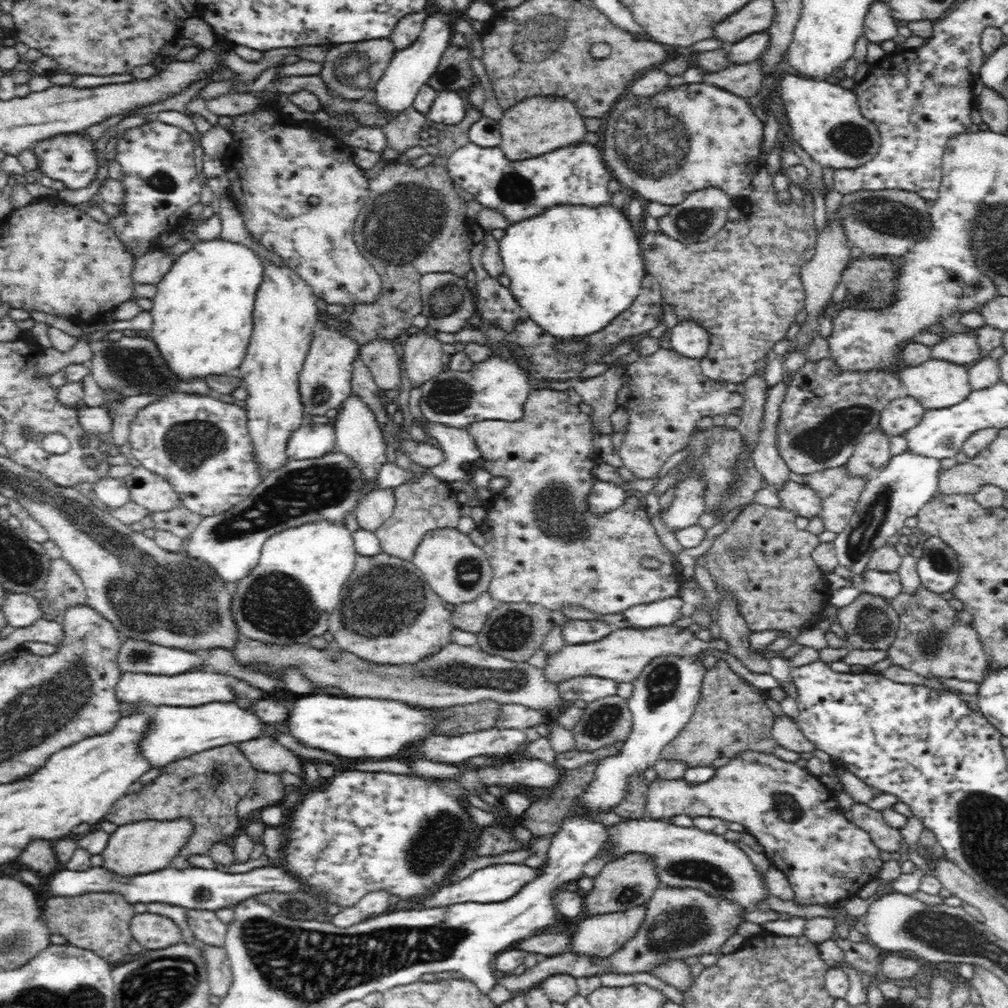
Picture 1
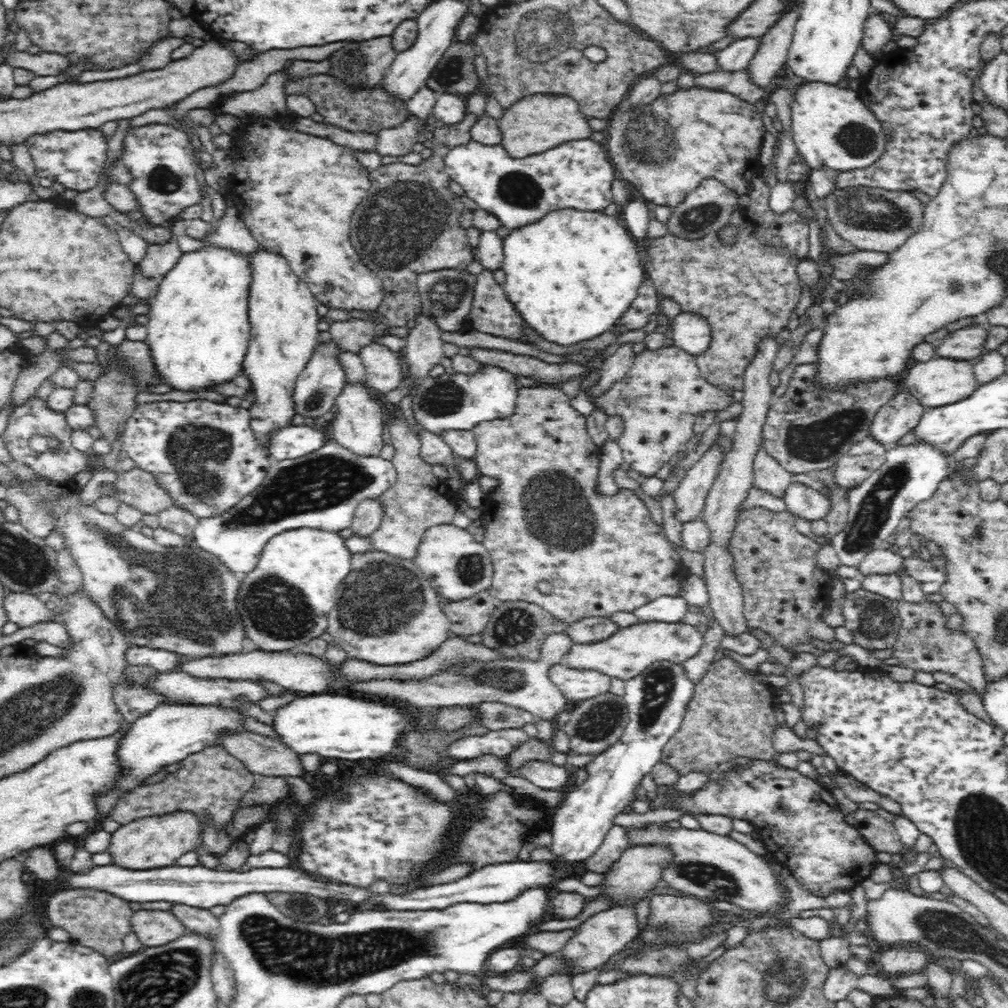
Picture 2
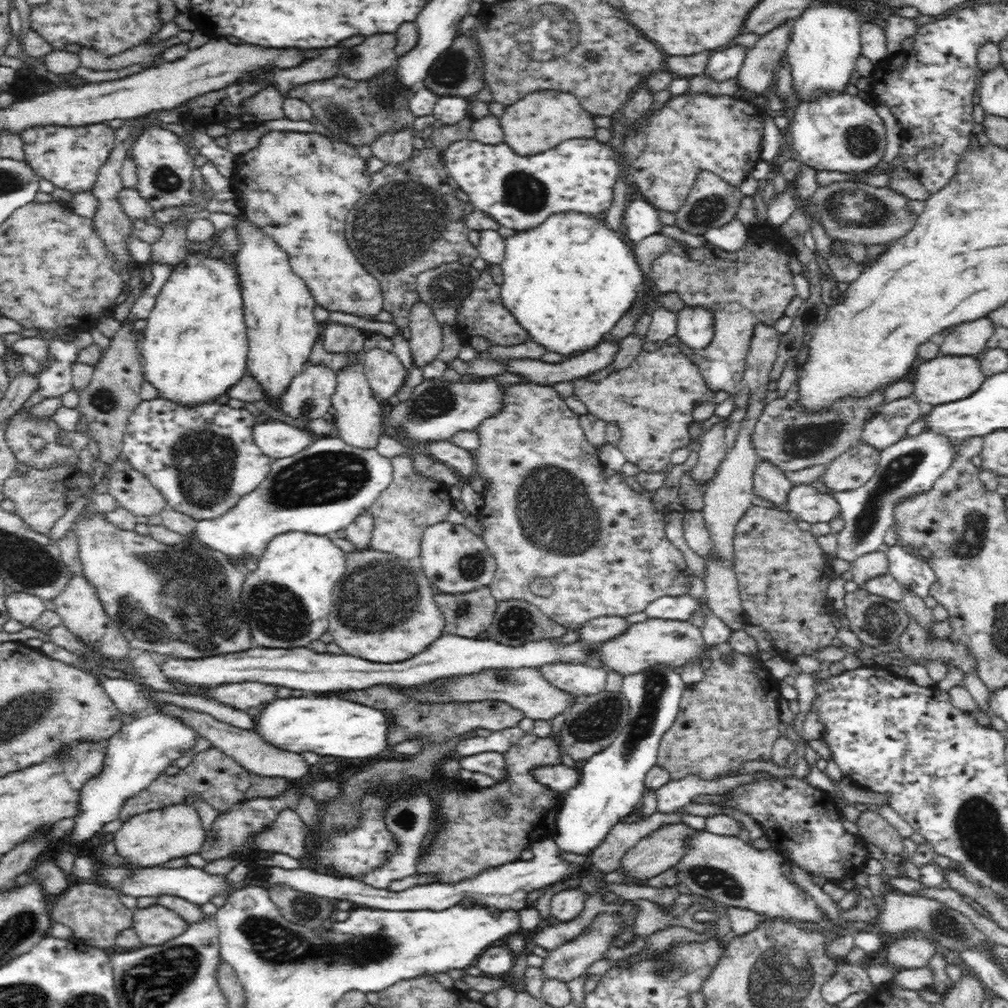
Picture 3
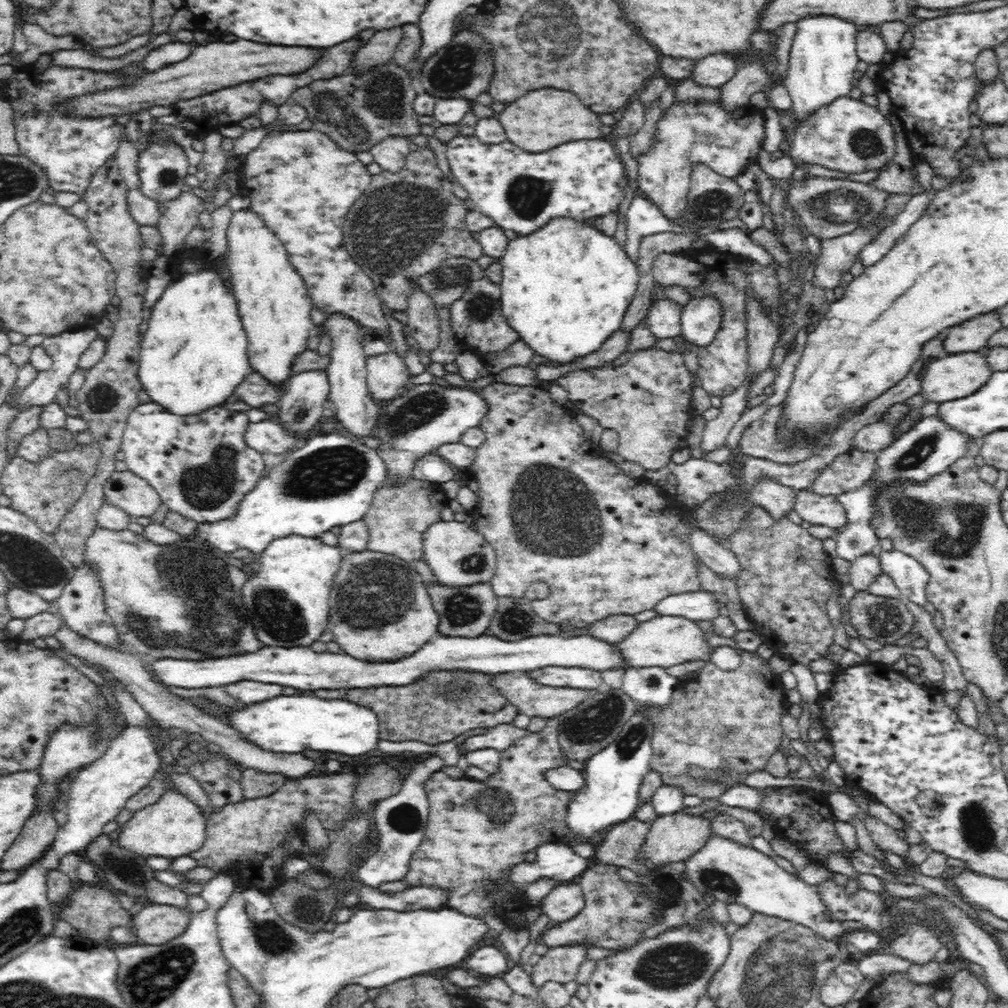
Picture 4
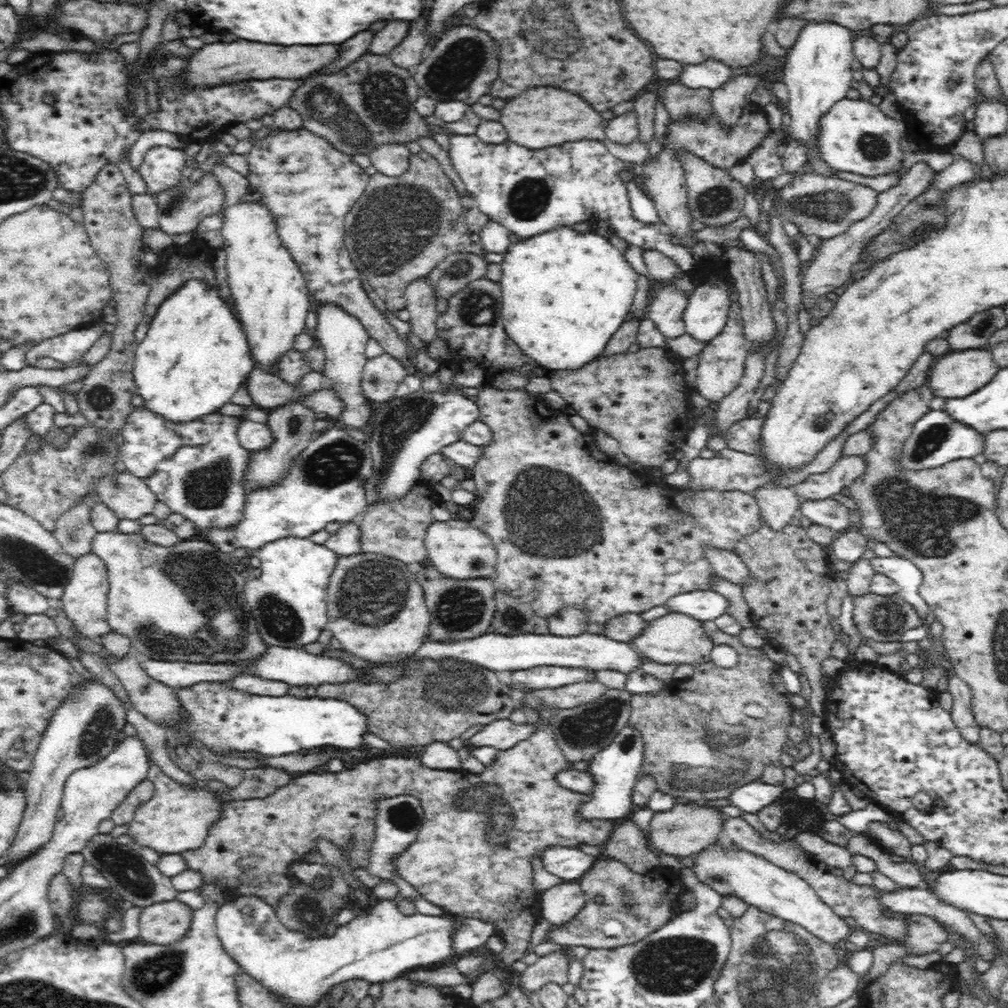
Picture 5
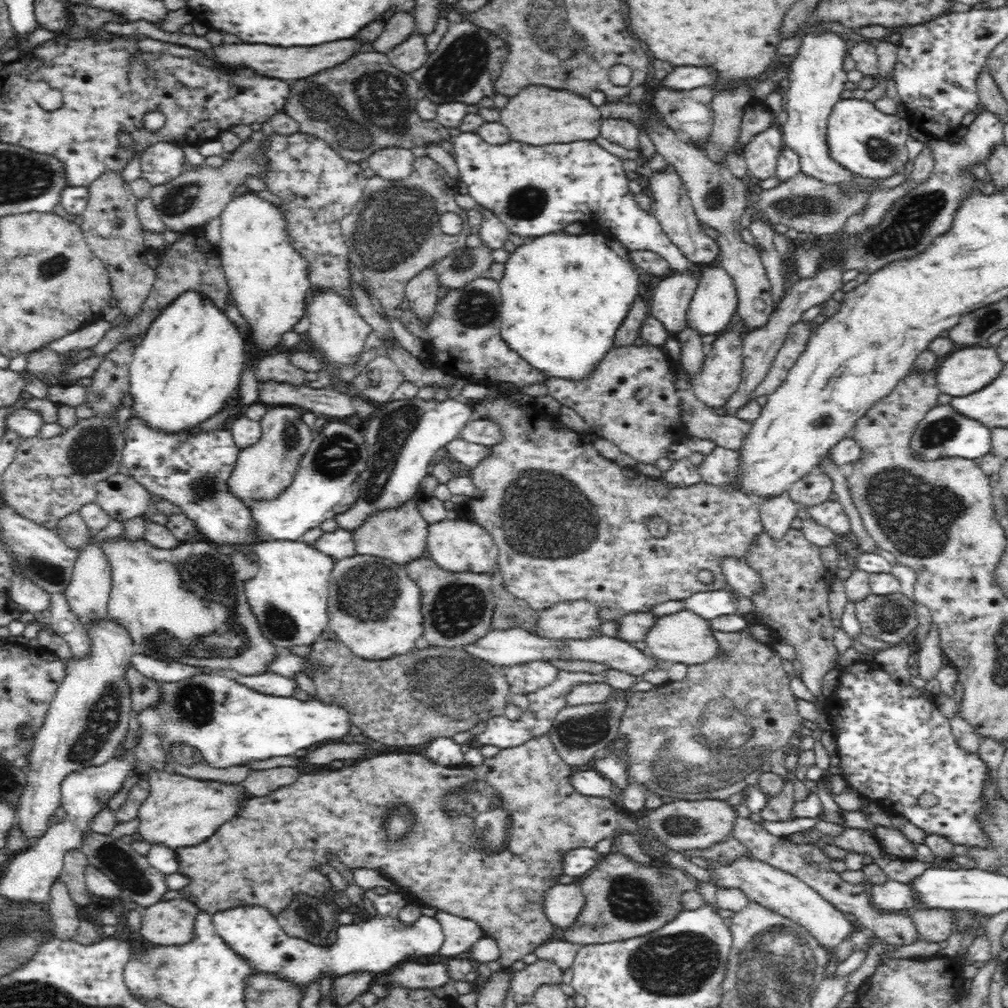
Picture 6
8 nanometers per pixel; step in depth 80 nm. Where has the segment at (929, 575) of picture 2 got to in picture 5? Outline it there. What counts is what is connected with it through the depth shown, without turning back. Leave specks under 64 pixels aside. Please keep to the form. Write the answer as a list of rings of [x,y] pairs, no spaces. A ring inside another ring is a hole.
[[[900,555],[888,558],[877,556],[870,561],[872,561],[872,567],[876,569],[876,572],[889,576],[898,585],[899,595],[913,606],[920,618],[925,618],[928,615],[928,603],[920,594],[924,573],[914,561]]]

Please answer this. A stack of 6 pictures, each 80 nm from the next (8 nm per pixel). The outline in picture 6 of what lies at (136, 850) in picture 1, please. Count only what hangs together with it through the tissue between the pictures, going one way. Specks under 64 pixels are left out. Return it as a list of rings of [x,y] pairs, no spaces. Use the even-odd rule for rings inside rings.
[[[152,768],[148,772],[148,782],[150,784],[149,798],[139,807],[138,810],[138,830],[142,841],[148,844],[161,844],[170,850],[198,846],[202,844],[222,823],[232,820],[240,806],[246,798],[246,794],[241,792],[242,787],[238,784],[221,783],[211,780],[200,780],[177,774],[168,774],[165,770]]]

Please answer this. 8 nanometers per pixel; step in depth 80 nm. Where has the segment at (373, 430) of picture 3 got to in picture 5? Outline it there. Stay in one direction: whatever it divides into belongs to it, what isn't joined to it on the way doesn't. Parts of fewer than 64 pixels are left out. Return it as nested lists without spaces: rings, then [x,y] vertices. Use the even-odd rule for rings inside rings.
[[[330,305],[329,307],[314,308],[317,317],[317,326],[312,330],[311,335],[324,347],[325,363],[322,374],[328,382],[328,387],[338,397],[342,403],[343,410],[338,418],[342,424],[354,428],[354,430],[364,430],[374,416],[374,408],[370,400],[363,394],[362,376],[364,376],[366,357],[366,342],[369,335],[362,324],[354,316],[344,312],[342,309]]]

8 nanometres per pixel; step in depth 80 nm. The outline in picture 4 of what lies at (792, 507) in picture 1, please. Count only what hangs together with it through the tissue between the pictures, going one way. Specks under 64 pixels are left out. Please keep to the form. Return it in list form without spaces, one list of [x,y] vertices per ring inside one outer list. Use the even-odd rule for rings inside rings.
[[[795,489],[793,509],[812,525],[840,530],[846,522],[845,510],[834,495],[820,495],[812,489]]]

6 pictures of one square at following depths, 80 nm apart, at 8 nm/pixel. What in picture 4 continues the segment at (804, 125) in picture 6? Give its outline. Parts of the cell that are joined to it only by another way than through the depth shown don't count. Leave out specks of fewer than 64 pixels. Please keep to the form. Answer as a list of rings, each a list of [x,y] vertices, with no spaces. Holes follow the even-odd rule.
[[[832,13],[806,15],[798,20],[783,83],[791,96],[797,121],[835,98],[846,96],[855,85],[853,74],[859,62],[856,44],[858,27],[854,21]]]

